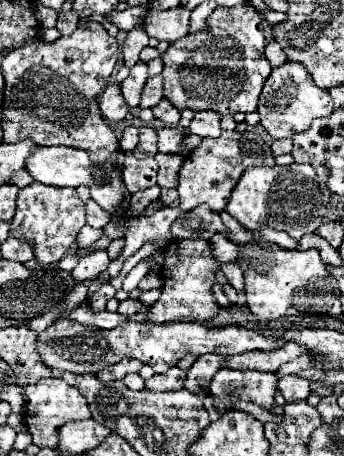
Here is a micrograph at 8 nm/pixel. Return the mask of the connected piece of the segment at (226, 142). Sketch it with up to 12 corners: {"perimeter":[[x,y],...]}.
{"perimeter":[[253,131],[205,137],[179,171],[181,211],[221,213],[247,167],[273,167]]}

